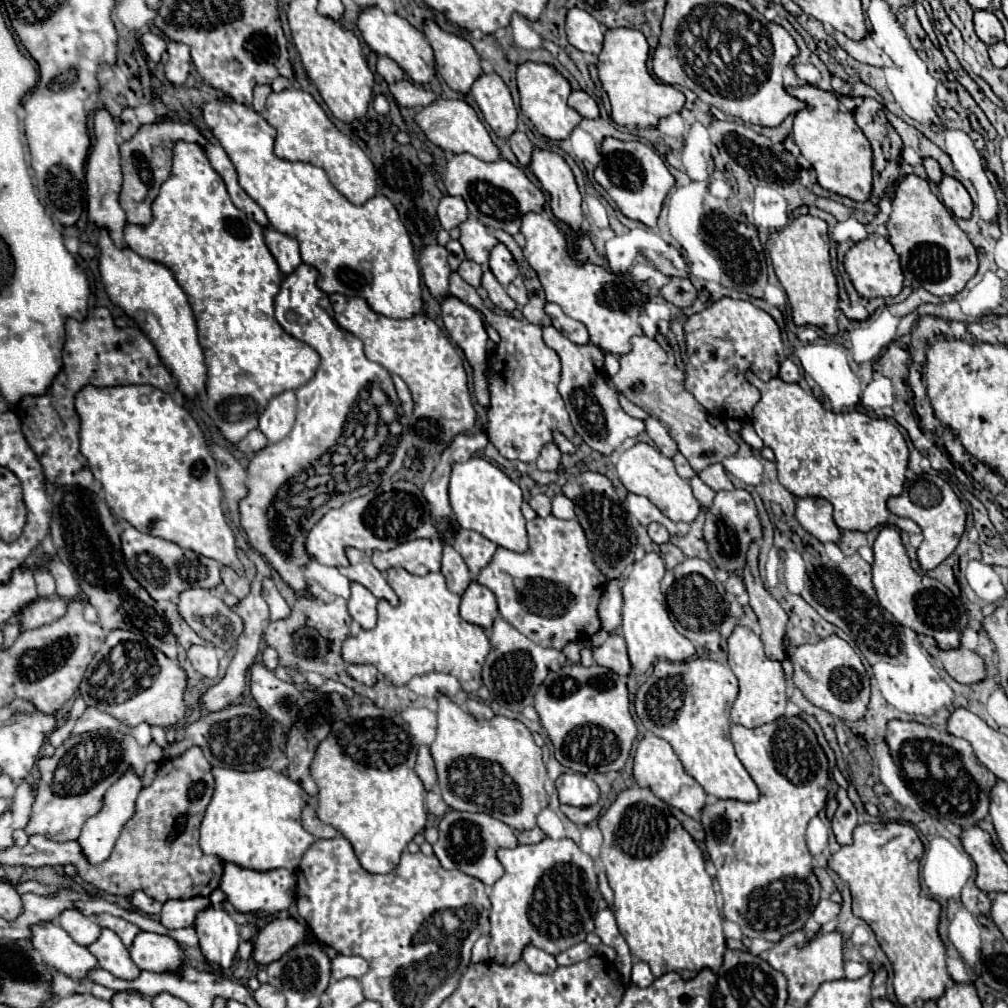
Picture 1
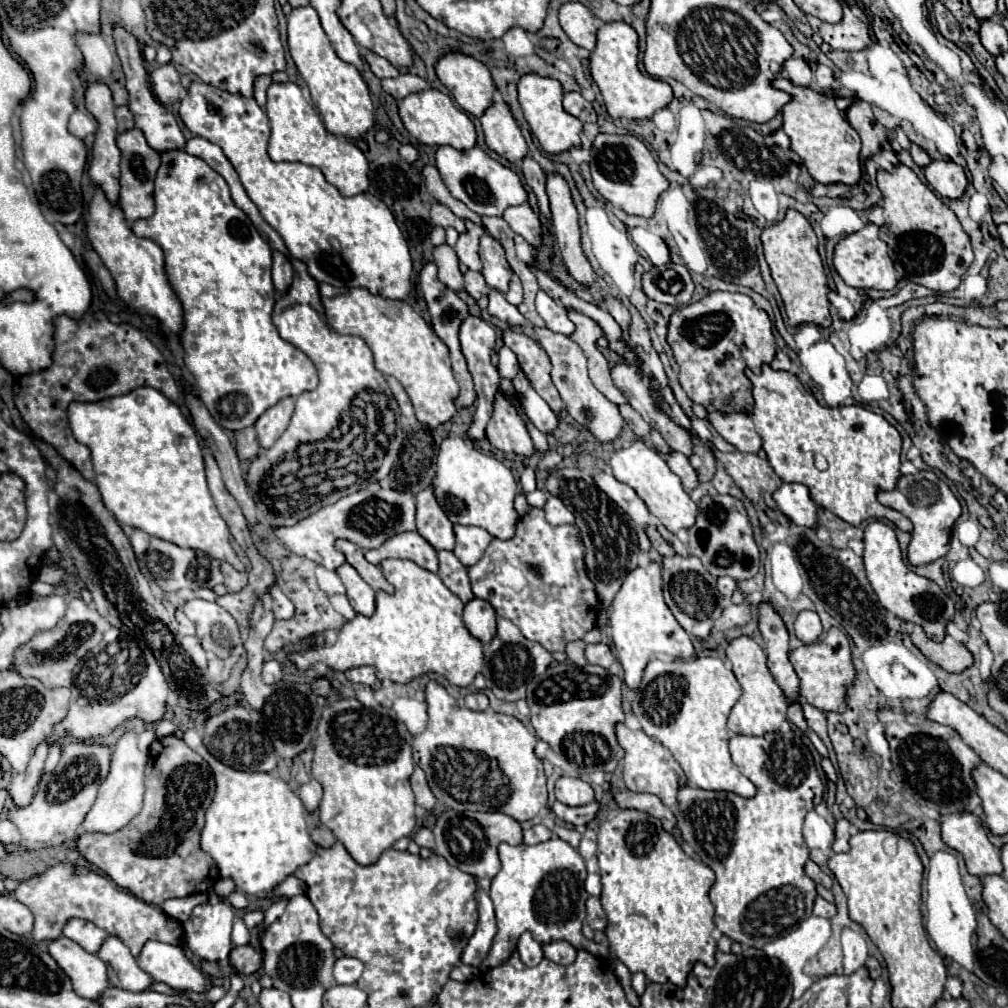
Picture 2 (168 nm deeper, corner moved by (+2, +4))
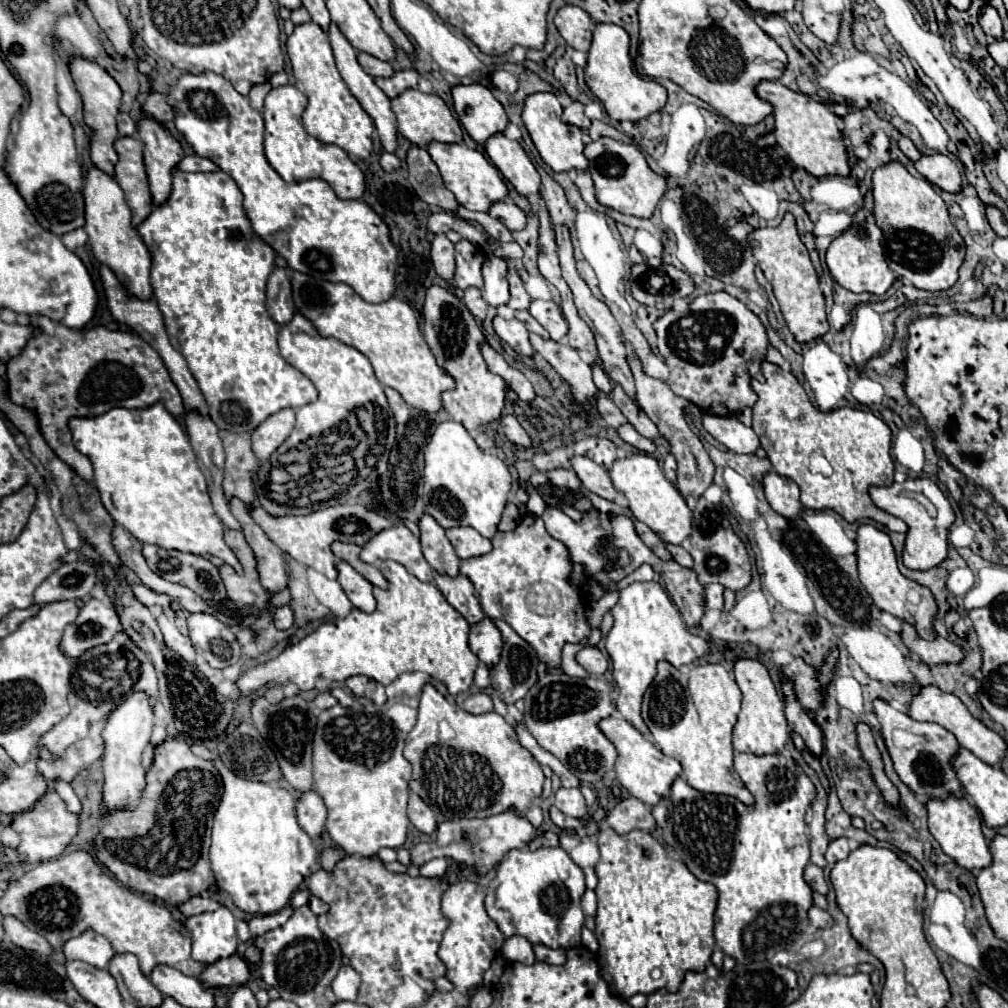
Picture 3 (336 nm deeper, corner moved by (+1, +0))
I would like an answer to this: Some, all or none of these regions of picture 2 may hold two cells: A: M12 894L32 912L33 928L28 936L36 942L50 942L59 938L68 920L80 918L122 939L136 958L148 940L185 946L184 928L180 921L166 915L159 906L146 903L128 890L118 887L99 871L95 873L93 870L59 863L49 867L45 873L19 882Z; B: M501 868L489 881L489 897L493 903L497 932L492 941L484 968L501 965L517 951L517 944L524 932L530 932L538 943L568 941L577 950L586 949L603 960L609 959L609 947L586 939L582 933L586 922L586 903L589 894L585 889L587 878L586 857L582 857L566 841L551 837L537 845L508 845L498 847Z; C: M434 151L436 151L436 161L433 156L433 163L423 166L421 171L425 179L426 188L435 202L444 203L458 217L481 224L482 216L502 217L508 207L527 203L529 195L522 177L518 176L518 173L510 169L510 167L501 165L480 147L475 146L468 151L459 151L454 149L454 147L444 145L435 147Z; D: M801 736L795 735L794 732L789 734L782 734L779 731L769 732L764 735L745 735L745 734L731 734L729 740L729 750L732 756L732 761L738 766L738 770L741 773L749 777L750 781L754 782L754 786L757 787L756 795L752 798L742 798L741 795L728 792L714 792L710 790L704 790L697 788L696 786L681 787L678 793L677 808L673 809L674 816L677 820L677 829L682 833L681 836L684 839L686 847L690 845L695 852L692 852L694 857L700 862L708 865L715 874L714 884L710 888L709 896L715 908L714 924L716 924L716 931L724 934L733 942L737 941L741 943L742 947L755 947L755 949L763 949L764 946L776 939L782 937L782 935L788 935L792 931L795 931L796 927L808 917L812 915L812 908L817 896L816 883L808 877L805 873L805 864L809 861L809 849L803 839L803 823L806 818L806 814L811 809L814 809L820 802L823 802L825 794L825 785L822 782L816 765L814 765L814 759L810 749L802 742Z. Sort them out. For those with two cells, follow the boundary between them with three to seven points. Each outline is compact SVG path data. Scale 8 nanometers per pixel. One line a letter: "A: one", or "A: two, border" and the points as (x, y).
A: one
B: one
C: two, border (433, 162), (447, 190), (473, 210), (480, 218)
D: one

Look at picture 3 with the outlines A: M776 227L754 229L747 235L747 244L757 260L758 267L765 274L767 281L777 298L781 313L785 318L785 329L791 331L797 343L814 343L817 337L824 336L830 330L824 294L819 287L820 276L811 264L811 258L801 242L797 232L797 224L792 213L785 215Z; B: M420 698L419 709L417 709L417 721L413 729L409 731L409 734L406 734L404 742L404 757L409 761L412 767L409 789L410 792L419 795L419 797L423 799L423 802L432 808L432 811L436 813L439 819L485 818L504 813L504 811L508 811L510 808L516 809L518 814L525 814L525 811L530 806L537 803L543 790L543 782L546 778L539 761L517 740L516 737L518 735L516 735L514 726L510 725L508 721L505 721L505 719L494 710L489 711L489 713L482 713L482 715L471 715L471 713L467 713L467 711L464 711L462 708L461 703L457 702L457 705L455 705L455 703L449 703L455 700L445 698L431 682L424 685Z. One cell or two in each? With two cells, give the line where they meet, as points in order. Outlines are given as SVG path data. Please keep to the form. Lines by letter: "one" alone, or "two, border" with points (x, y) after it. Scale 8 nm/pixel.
A: one
B: one

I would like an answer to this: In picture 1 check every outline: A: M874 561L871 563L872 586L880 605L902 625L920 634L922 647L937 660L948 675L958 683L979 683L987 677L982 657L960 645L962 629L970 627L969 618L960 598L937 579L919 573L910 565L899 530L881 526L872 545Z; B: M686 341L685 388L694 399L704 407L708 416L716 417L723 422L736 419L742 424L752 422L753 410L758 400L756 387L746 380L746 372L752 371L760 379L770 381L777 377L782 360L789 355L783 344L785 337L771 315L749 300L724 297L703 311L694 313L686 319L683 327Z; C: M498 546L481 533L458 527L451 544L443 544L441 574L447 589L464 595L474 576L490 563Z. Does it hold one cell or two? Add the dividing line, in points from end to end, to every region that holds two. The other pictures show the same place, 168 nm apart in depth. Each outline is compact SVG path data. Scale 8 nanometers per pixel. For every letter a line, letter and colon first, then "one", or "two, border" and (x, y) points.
A: two, border (921, 635), (928, 634), (944, 649), (960, 647)
B: one
C: two, border (451, 543), (451, 546), (459, 554), (473, 577)

